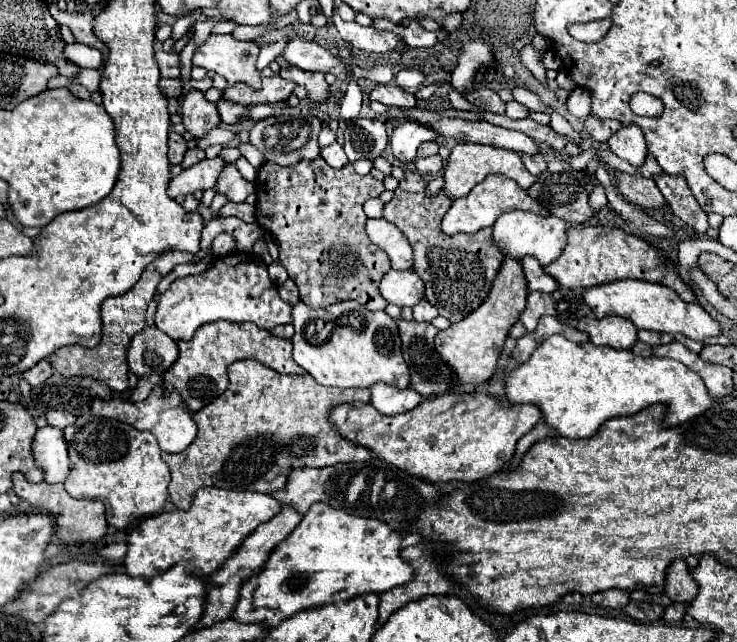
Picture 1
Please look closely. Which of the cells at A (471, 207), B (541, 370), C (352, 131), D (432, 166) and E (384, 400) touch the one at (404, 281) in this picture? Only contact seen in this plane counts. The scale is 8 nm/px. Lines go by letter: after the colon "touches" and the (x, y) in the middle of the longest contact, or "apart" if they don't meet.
A: apart
B: apart
C: apart
D: apart
E: apart

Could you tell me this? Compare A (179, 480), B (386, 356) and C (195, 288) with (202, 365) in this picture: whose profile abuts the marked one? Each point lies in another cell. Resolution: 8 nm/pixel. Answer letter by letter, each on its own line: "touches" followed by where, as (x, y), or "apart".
A: touches (241, 359)
B: touches (294, 359)
C: touches (227, 320)

